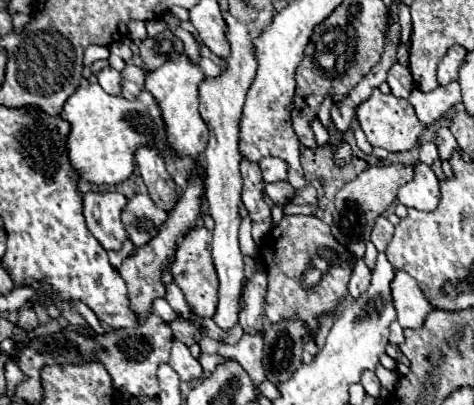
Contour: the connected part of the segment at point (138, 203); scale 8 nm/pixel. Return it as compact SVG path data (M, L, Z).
M134 195L122 209L122 225L128 233L128 239L136 247L142 247L152 237L156 237L160 225L166 219L168 213L158 209L148 195Z

